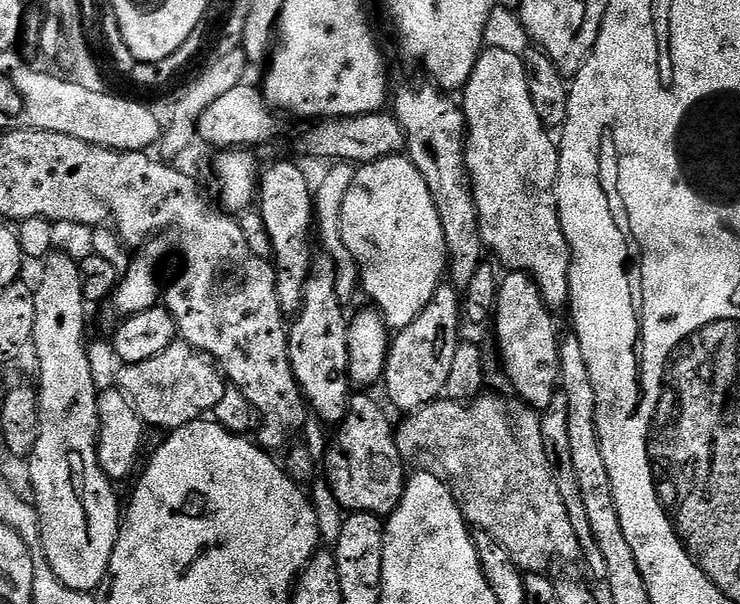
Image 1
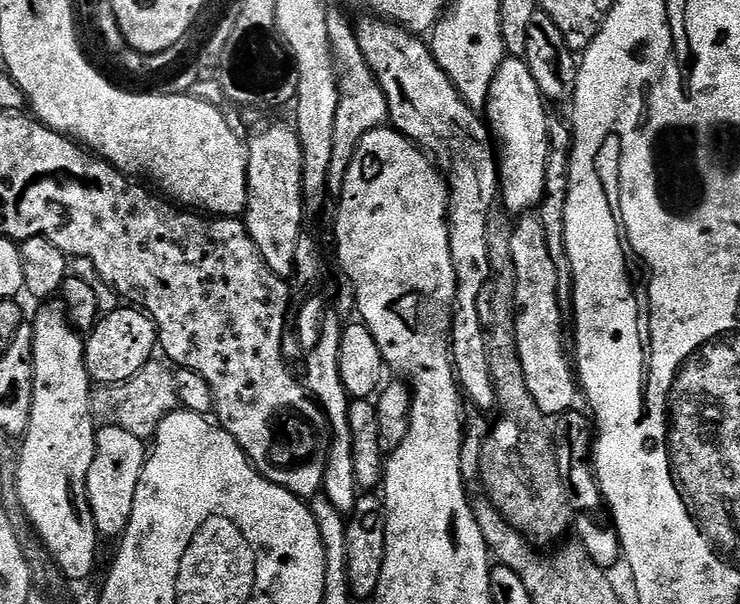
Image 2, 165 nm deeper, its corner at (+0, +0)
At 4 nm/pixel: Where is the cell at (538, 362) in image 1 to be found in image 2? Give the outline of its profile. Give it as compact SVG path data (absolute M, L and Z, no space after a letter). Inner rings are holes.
M524 214L515 221L510 238L510 251L514 253L514 270L516 271L516 341L518 354L522 362L522 374L526 374L526 386L530 386L530 394L534 394L534 402L538 402L538 410L542 410L549 418L563 417L564 413L573 411L572 404L578 400L578 377L570 363L570 356L564 353L564 320L558 302L558 273L553 259L546 248L542 222L539 215Z

